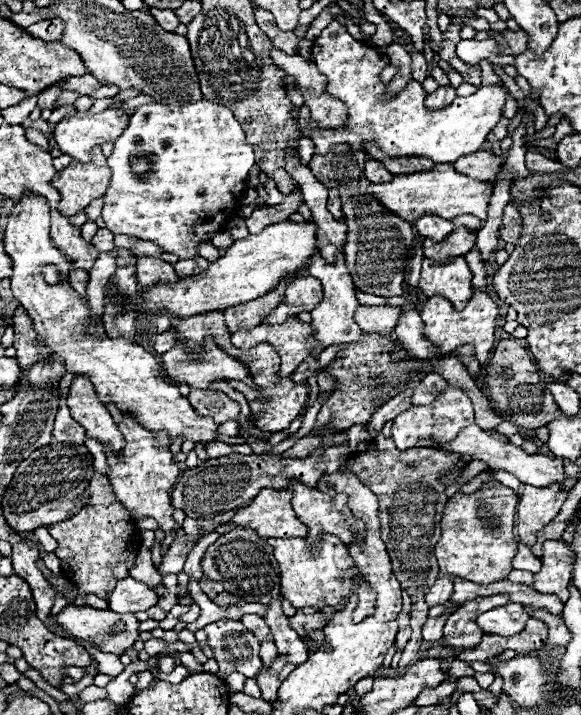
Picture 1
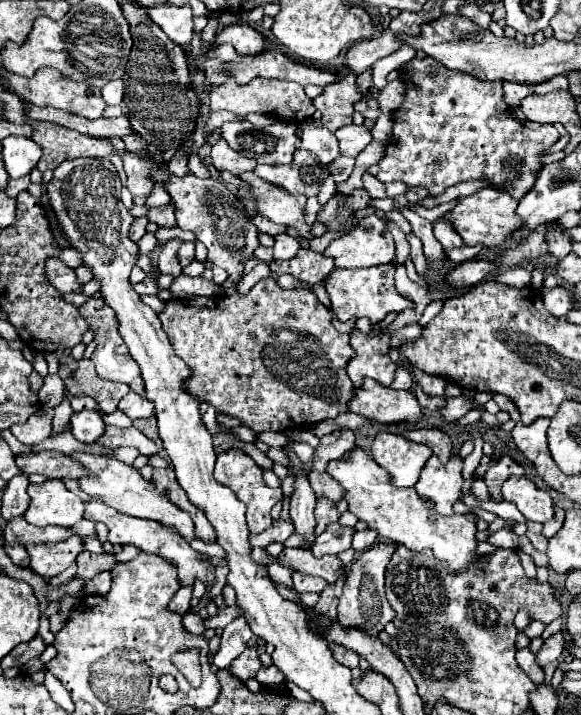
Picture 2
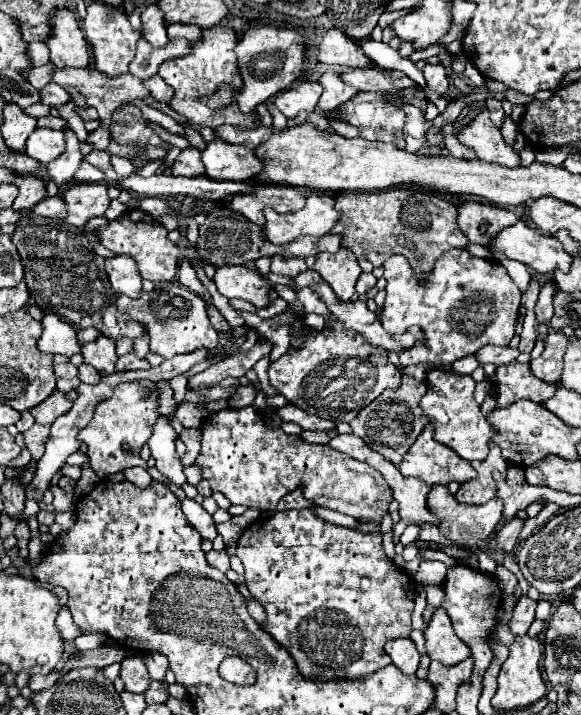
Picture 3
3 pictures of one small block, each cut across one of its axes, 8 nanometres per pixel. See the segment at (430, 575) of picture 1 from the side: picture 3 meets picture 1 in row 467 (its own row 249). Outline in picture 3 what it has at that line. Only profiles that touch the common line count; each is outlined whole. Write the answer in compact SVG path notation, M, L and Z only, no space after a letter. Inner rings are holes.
M404 186L382 192L338 192L334 208L340 210L340 220L334 224L332 234L342 234L344 248L368 258L374 266L382 266L392 254L402 254L422 280L430 276L434 262L446 250L468 246L468 238L458 230L456 206L422 188Z

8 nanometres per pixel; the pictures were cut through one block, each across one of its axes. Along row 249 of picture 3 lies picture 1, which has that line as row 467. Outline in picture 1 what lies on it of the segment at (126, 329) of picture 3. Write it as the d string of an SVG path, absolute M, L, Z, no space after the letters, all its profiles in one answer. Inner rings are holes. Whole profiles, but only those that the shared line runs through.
M54 442L34 450L30 458L16 468L10 486L2 496L2 512L8 526L24 534L38 526L50 526L70 518L70 514L82 506L76 496L86 490L92 474L92 456L84 444L72 446L66 442Z

